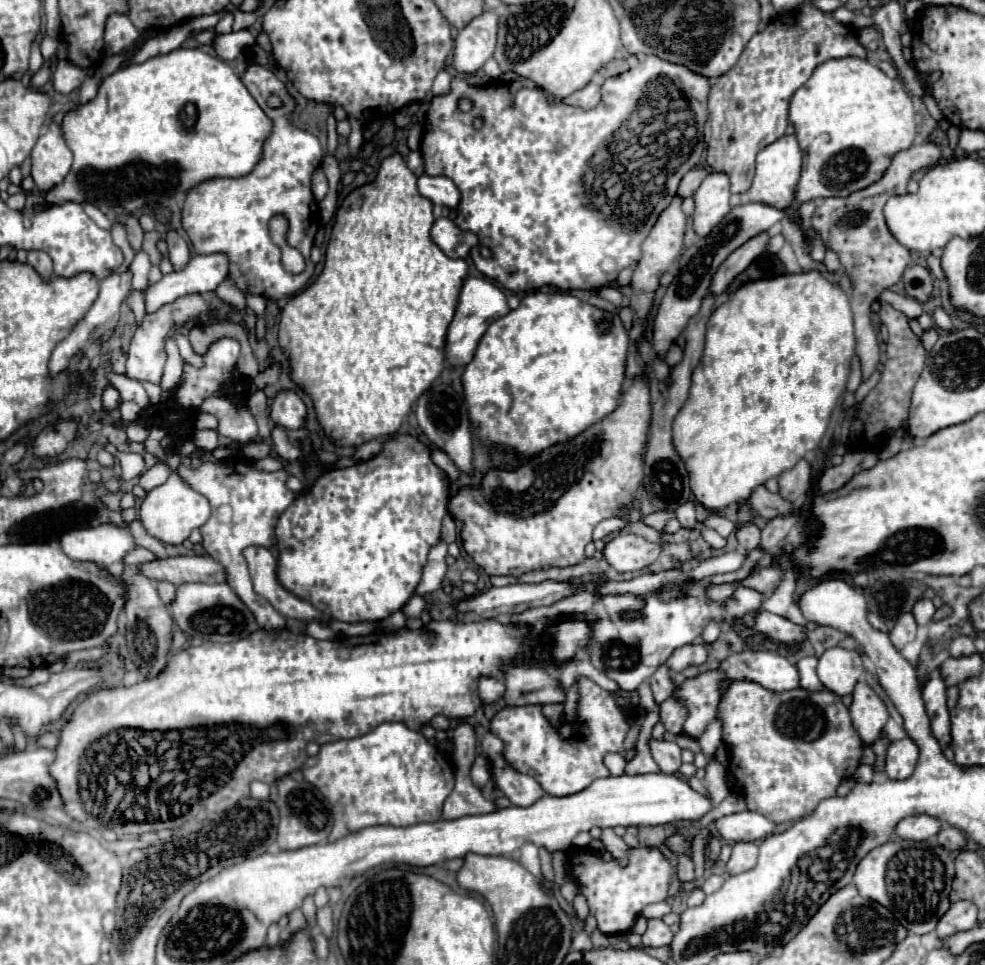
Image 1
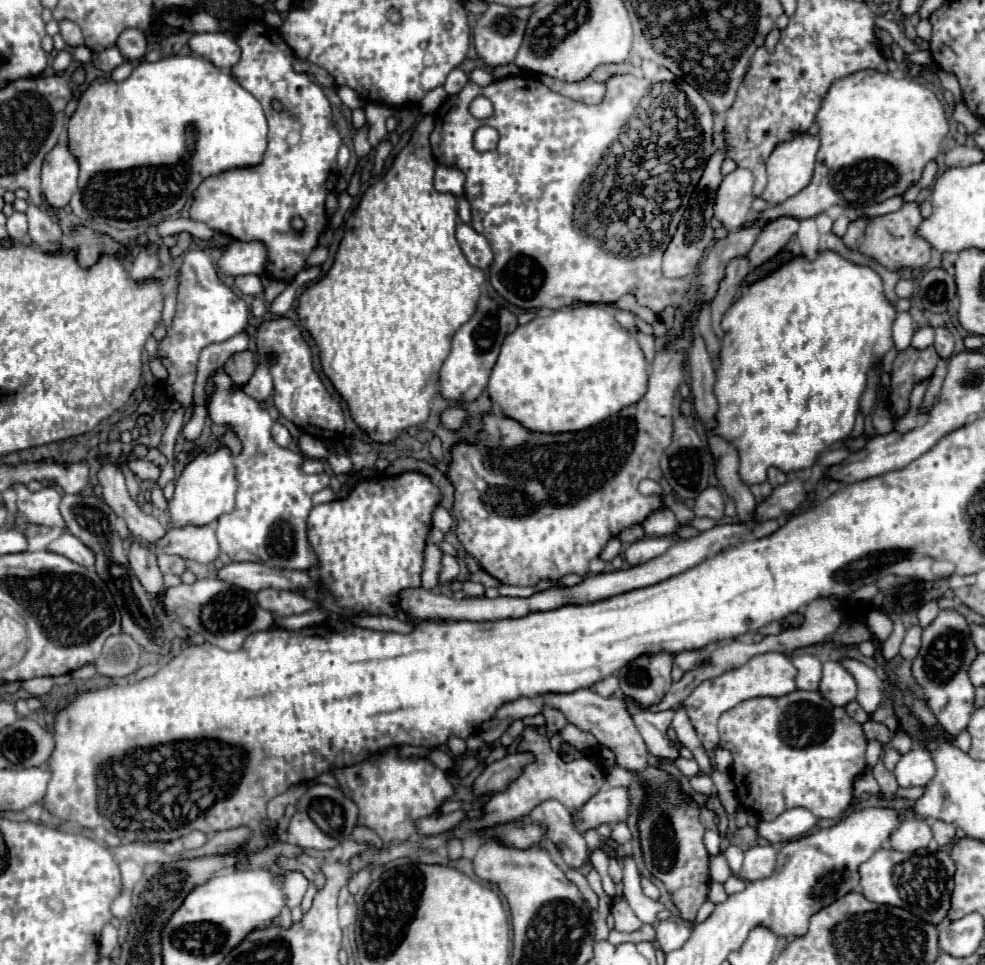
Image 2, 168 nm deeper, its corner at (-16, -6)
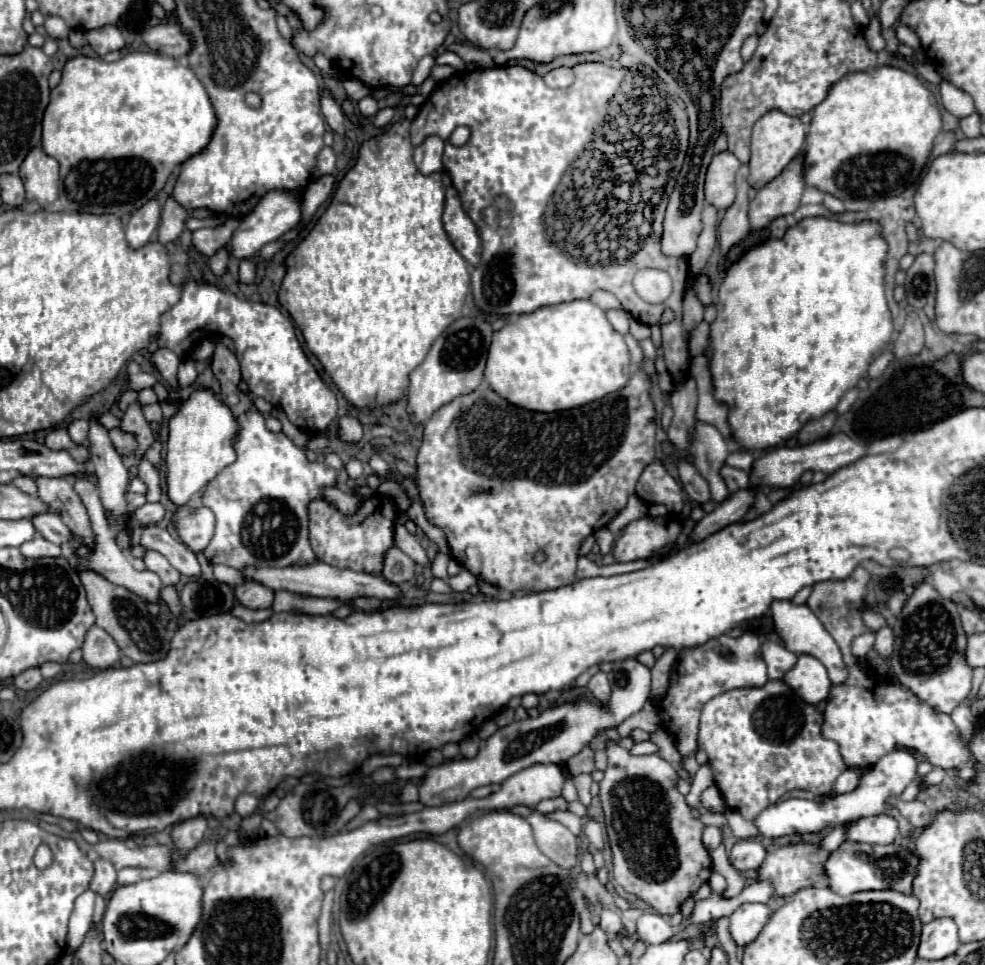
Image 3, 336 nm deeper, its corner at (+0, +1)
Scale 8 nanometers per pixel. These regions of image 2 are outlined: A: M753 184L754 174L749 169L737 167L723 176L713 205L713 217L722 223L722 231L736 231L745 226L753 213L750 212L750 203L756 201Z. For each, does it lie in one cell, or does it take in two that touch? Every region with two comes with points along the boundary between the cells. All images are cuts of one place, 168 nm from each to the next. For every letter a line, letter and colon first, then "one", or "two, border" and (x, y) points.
A: one

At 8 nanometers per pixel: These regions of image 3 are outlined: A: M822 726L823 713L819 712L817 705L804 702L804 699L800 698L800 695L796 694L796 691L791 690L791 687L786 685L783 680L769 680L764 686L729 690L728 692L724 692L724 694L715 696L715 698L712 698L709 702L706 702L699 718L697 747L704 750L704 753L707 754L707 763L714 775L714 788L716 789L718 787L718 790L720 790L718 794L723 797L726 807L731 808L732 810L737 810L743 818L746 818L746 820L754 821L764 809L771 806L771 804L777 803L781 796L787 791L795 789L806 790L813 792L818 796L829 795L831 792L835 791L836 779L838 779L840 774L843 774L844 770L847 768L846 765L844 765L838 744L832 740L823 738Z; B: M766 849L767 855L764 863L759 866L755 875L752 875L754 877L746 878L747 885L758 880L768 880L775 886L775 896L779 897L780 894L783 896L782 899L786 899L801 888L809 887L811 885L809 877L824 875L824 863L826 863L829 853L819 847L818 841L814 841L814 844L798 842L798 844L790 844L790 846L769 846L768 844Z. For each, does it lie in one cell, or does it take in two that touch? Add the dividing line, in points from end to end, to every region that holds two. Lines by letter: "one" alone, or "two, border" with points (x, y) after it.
A: one
B: one

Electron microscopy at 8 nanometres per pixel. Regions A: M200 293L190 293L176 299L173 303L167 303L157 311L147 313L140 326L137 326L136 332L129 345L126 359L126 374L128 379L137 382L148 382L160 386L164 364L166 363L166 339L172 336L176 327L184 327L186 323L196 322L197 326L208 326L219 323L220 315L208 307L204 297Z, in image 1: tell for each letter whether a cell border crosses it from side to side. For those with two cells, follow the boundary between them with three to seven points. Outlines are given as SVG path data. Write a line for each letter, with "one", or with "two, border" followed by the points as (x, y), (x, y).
A: one

